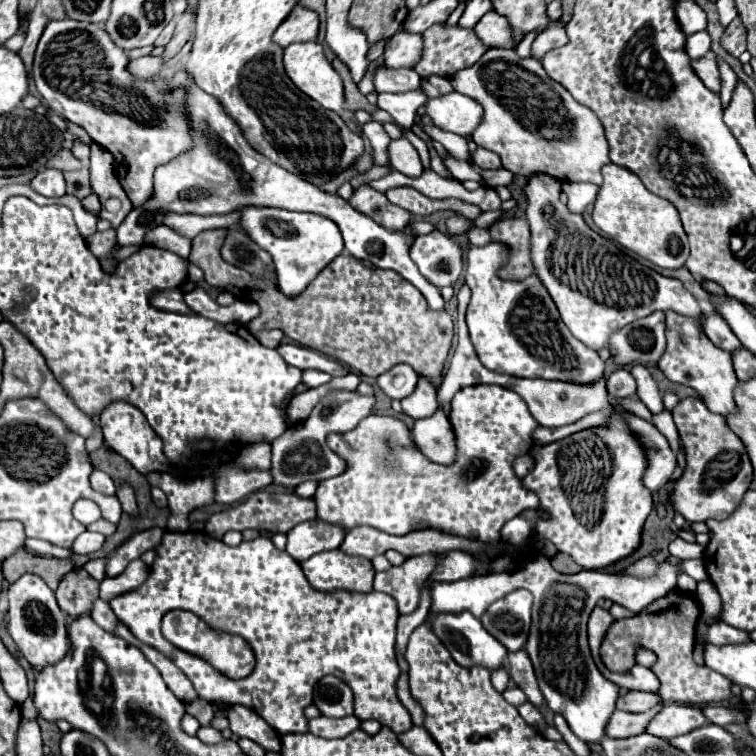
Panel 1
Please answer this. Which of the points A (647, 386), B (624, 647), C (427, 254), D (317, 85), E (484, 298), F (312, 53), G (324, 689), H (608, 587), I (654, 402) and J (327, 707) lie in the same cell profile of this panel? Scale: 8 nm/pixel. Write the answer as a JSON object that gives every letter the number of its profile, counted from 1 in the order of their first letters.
{"A":1,"B":2,"C":3,"D":4,"E":5,"F":4,"G":6,"H":7,"I":1,"J":6}

